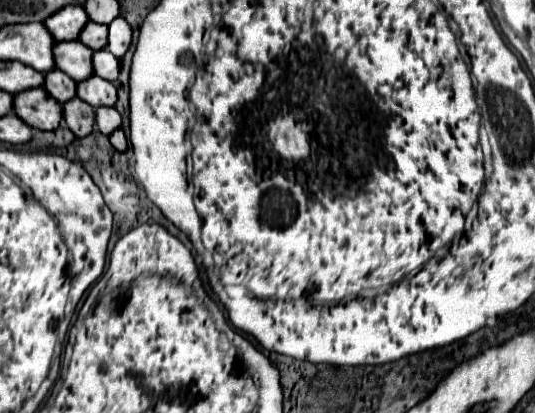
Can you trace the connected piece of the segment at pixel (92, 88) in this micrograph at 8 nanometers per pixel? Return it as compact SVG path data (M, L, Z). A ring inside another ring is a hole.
M93 75L77 85L77 97L89 103L91 107L115 107L117 87L111 81Z

